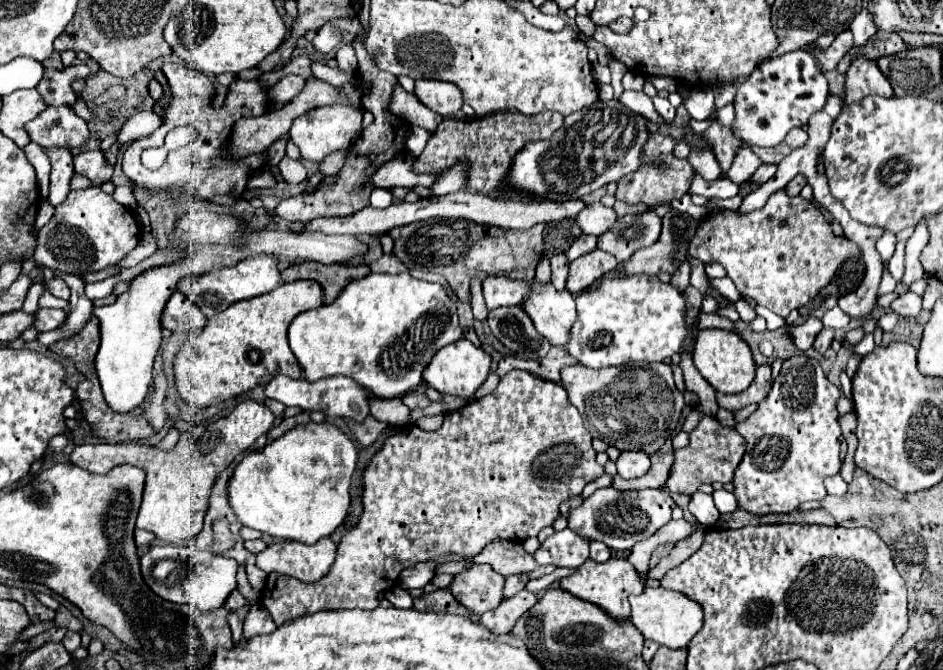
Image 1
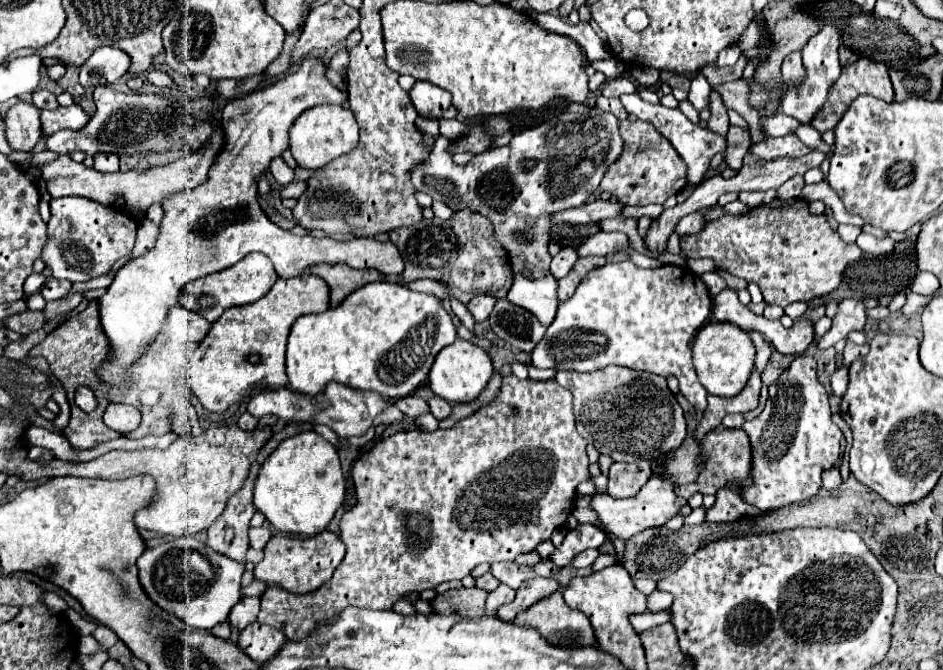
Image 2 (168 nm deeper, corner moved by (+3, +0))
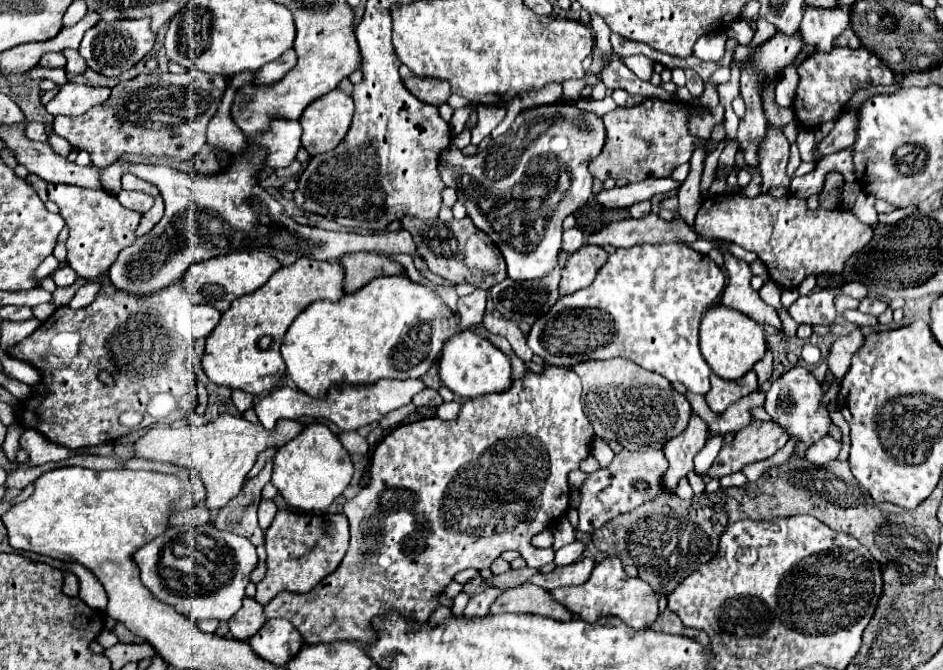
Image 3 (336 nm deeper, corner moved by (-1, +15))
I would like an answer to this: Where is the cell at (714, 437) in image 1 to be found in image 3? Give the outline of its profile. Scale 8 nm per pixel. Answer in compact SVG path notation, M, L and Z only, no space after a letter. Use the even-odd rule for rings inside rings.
M752 421L746 429L734 435L732 443L724 443L716 461L712 463L708 477L724 477L740 471L748 463L756 463L772 457L788 441L784 429L770 421Z

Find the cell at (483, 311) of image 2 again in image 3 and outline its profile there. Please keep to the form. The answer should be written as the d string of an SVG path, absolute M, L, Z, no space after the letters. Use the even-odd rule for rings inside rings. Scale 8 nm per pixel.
M476 289L474 293L460 297L458 301L458 317L460 317L460 329L472 329L482 321L484 309L486 309L486 291Z

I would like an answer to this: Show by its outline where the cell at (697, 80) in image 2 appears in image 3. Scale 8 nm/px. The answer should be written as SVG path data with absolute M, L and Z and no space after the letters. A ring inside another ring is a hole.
M724 31L708 33L706 37L700 37L694 45L694 55L698 59L722 59L726 51L726 39L728 35Z

